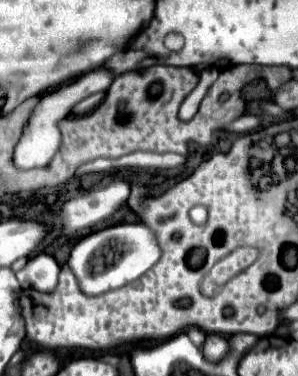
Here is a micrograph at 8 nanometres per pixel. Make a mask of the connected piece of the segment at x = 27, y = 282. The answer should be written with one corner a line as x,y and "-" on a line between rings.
40,253
36,257
30,257
28,263
16,273
22,289
34,287
38,291
52,291
58,283
58,267
56,259
52,255

